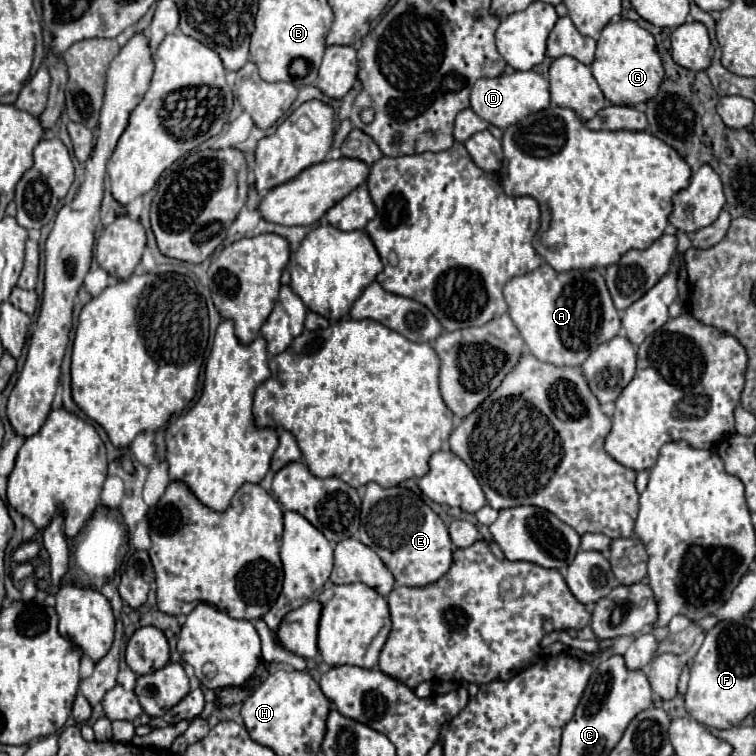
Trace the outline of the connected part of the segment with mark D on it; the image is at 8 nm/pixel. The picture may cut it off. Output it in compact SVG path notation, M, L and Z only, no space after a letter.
M534 70L528 72L514 72L514 74L502 74L498 78L480 78L476 80L474 88L472 88L472 96L470 96L470 106L472 110L486 120L492 126L498 128L508 128L520 120L524 120L526 116L548 108L550 104L550 86L548 80L544 76L540 76Z

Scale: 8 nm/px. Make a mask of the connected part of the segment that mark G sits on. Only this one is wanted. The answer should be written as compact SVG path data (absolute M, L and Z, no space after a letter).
M614 20L608 22L598 38L596 60L590 64L592 74L604 92L606 100L612 104L640 104L650 100L654 92L658 92L658 84L662 82L664 68L662 60L656 52L654 36L638 26L634 20Z

